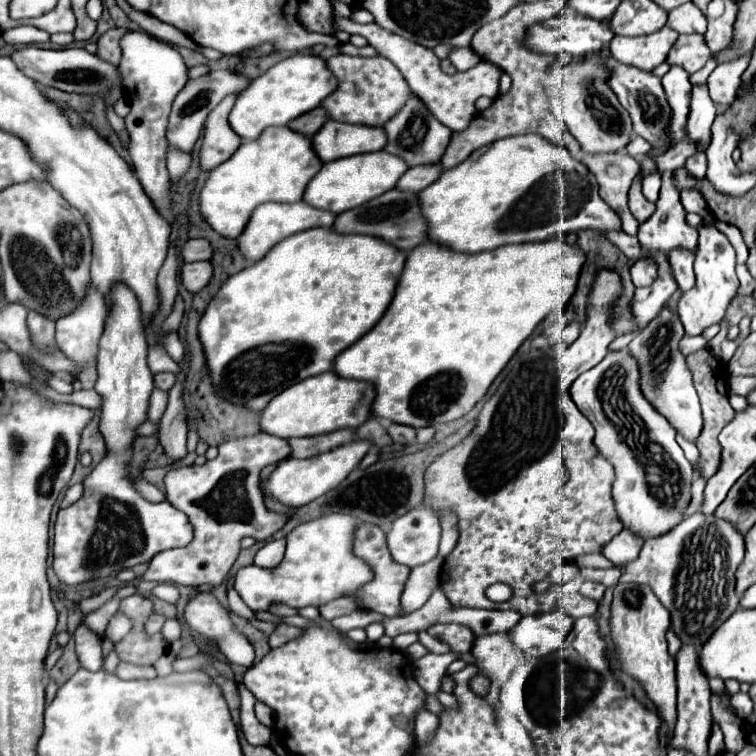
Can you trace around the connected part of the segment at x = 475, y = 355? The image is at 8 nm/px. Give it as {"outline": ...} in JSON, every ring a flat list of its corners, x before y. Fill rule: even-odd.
{"outline":[[561,239,543,243,503,245,481,253,455,253,435,243,421,243,405,261,393,301,379,323,357,343,335,357,333,373,343,379,369,381,375,387,371,415,409,427,429,427,455,421,469,413,487,393,519,345,555,309,565,307,575,293,585,255]]}

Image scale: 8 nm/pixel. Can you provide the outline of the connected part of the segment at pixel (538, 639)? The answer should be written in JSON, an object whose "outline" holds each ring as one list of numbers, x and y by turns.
{"outline":[[561,609,523,617,509,633,517,651,531,651,537,647,537,655,551,653,551,645,563,645,569,631,573,627,573,619]]}

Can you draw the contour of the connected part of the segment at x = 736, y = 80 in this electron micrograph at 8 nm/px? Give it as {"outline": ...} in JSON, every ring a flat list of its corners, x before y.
{"outline":[[753,51,749,55,743,55,731,63,721,63,715,67,715,71,707,79,709,95,715,103,727,103,731,105,737,97,739,85,741,85,741,73,749,65,749,57,752,57]]}

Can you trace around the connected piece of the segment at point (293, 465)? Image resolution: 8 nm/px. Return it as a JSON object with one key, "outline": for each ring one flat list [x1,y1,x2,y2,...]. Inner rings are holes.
{"outline":[[355,439,353,443,341,445,335,451,327,451,327,453,315,455,315,457,309,457,309,459,287,459,287,461,281,461,277,465,277,469,265,481,261,481,261,493,265,497,271,497,271,499,283,503,285,507,307,505,313,499,317,499,317,497,325,495,327,491,335,489,359,465,359,461,365,457,365,453,369,449,371,449,369,441]]}

